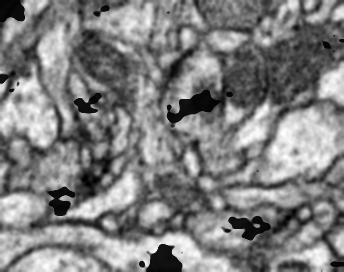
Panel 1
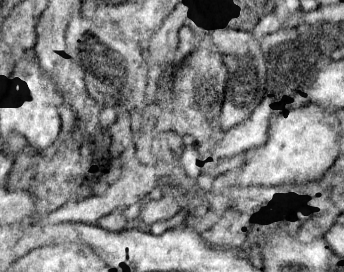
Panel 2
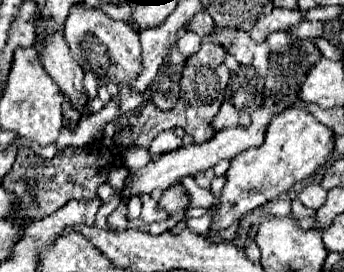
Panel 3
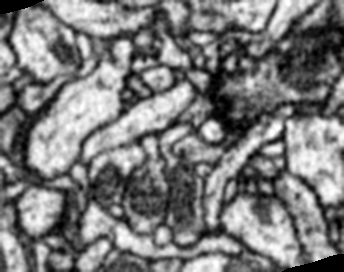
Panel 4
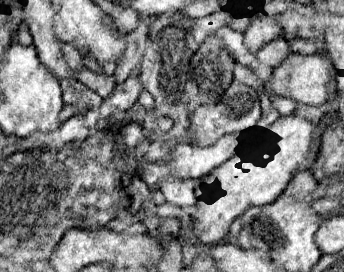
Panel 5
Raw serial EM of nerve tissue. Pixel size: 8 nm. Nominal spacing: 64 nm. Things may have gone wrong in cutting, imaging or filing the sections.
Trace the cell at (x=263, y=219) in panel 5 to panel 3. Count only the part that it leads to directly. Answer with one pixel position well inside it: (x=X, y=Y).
(x=294, y=258)

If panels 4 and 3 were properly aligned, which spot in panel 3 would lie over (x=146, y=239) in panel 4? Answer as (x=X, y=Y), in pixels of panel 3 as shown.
(x=212, y=37)

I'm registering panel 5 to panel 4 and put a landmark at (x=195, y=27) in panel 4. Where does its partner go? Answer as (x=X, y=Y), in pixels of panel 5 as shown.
(x=135, y=241)

